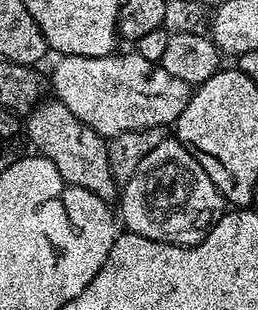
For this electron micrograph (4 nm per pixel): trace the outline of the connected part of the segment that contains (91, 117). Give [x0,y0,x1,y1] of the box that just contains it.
[50,52,194,138]

